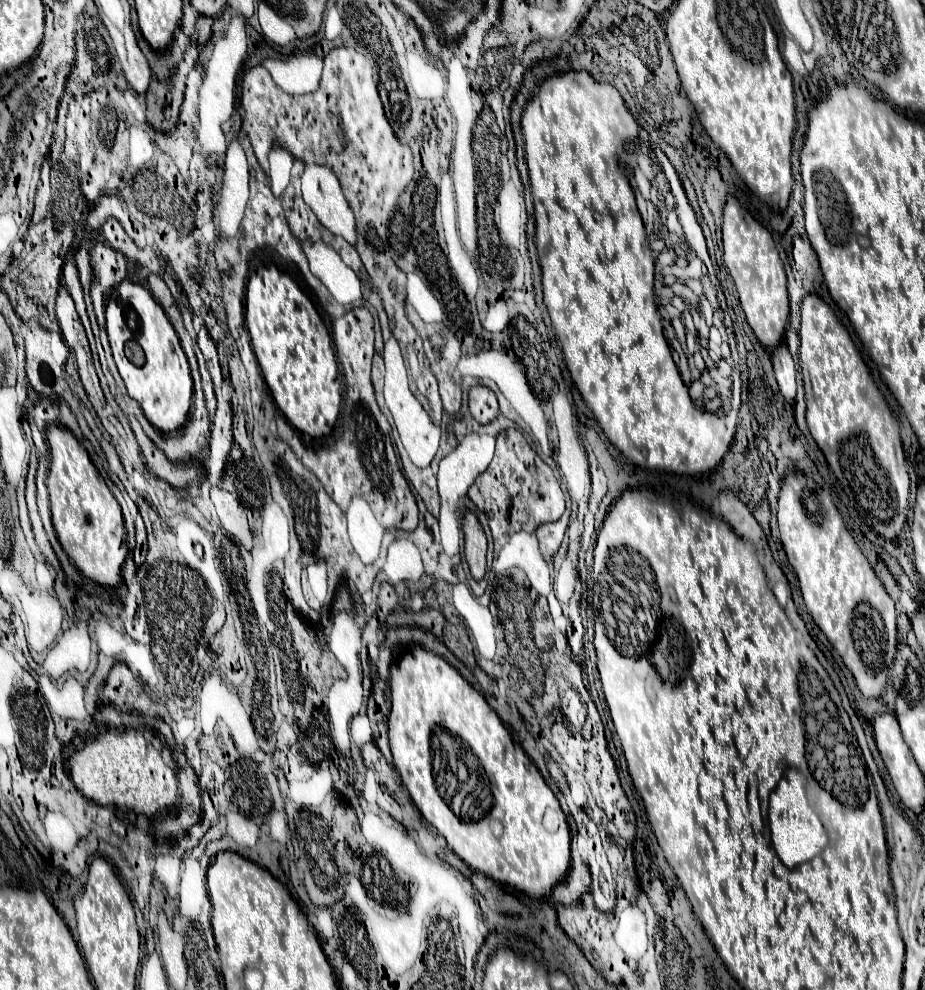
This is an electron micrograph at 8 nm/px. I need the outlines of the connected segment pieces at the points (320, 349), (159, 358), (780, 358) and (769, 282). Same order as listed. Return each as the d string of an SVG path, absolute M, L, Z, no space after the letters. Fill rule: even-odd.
M259 266L250 275L246 285L246 327L250 331L252 347L260 363L262 375L270 387L270 393L290 425L310 437L330 435L340 413L342 385L338 381L338 363L330 333L316 313L312 301L298 289L298 285L288 275L278 271L275 266Z
M126 279L116 287L116 297L118 299L110 301L106 307L106 331L118 371L130 397L140 403L148 421L160 431L174 431L186 421L192 399L192 375L186 355L180 347L180 339L164 315L164 309L152 299L152 293L146 287ZM128 339L134 339L142 345L146 353L144 367L136 367L126 359L124 343Z
M780 343L772 351L772 363L776 371L776 379L780 385L780 391L786 401L792 401L796 397L796 367L792 361L792 355L784 343Z
M728 197L724 205L724 223L722 223L722 243L724 243L724 263L728 273L732 275L738 295L740 295L740 305L746 313L746 319L758 337L758 341L764 347L776 347L782 337L784 329L788 323L788 291L786 291L786 273L784 265L780 261L776 243L770 235L770 231L760 225L748 209L736 199Z

